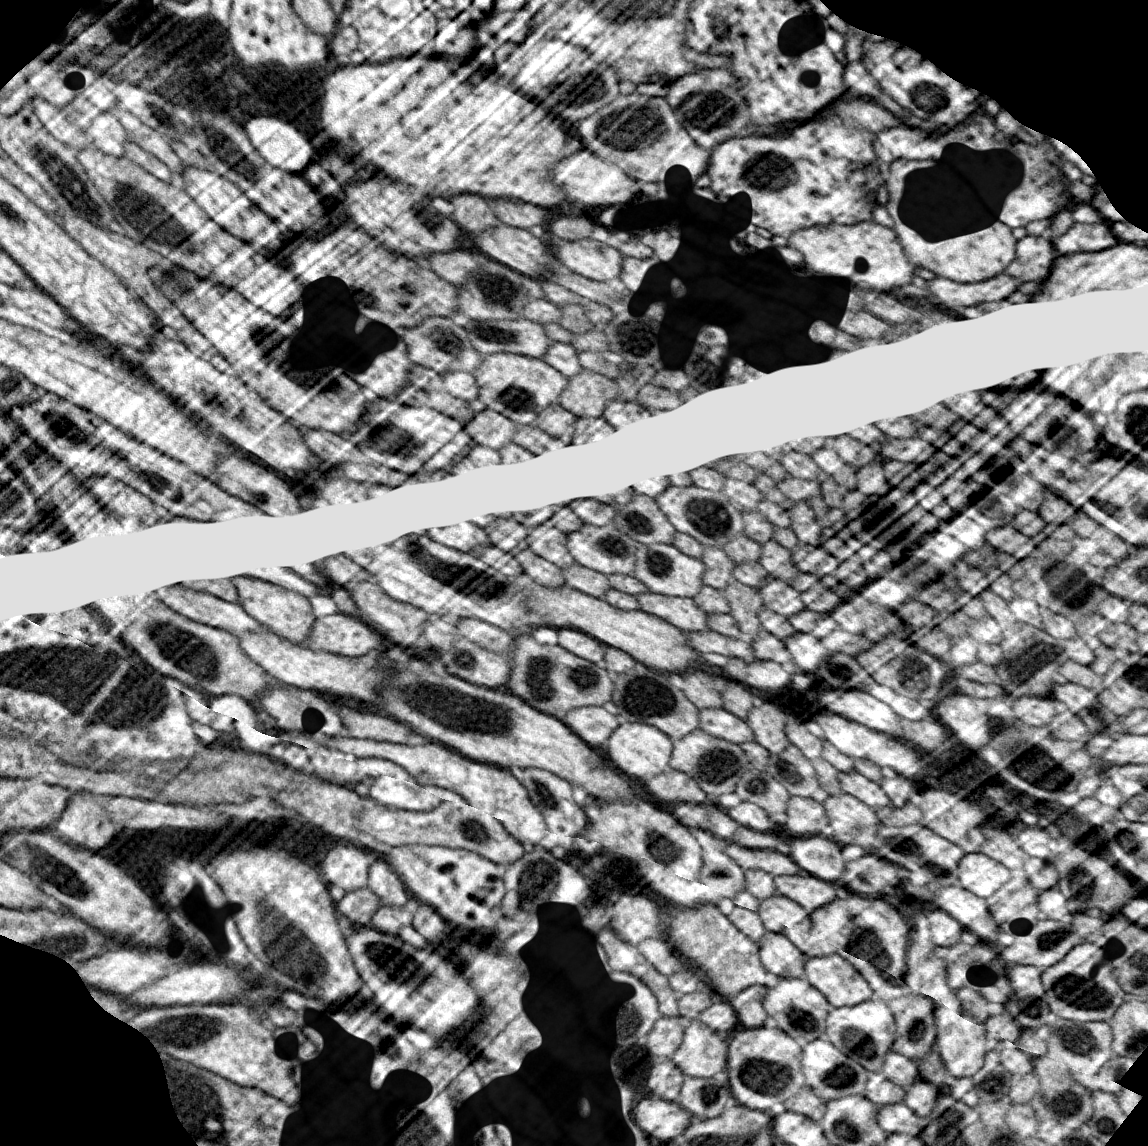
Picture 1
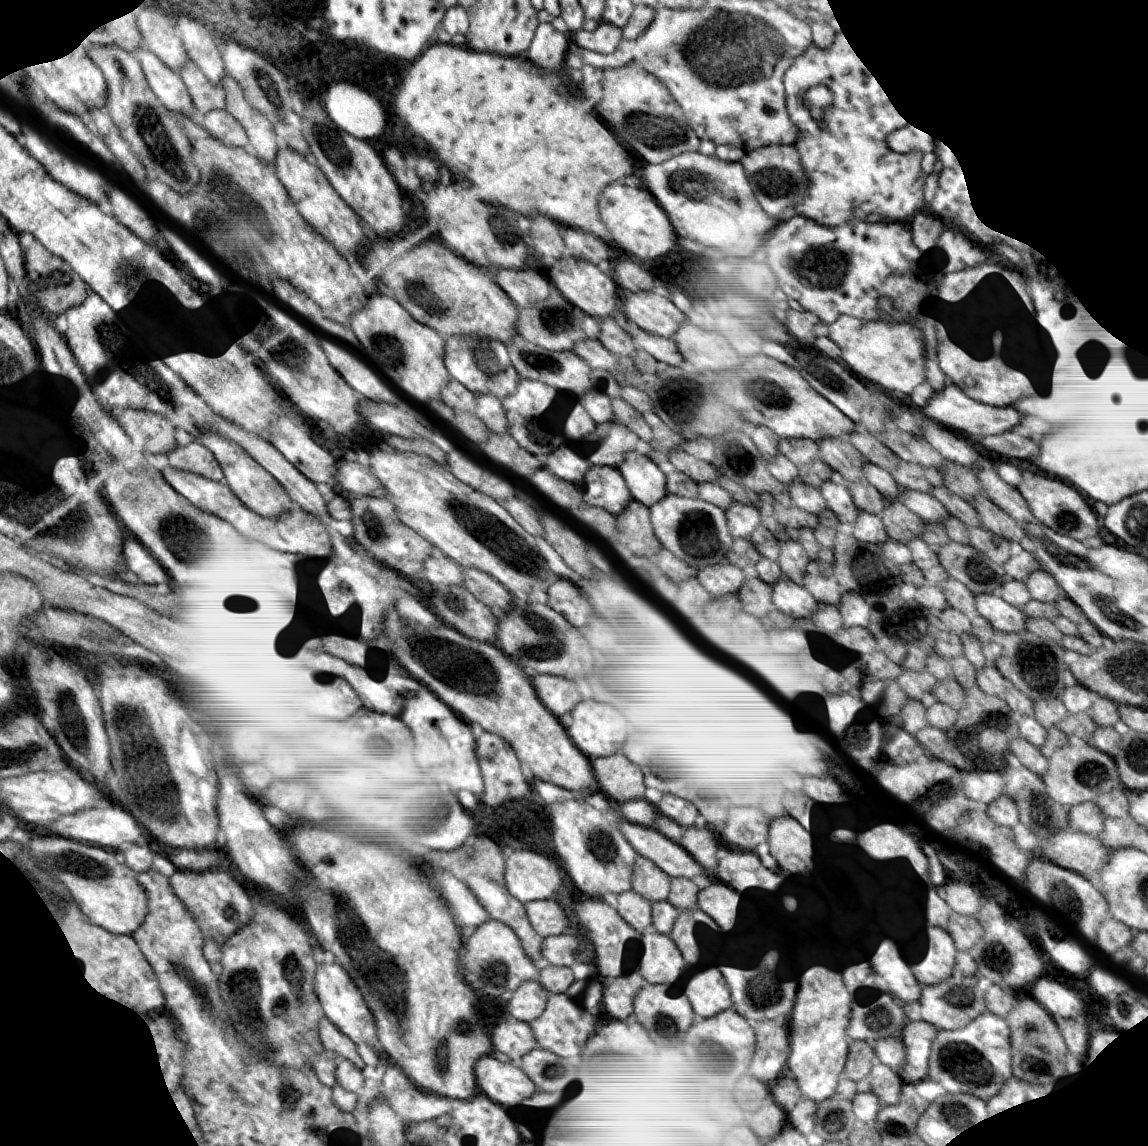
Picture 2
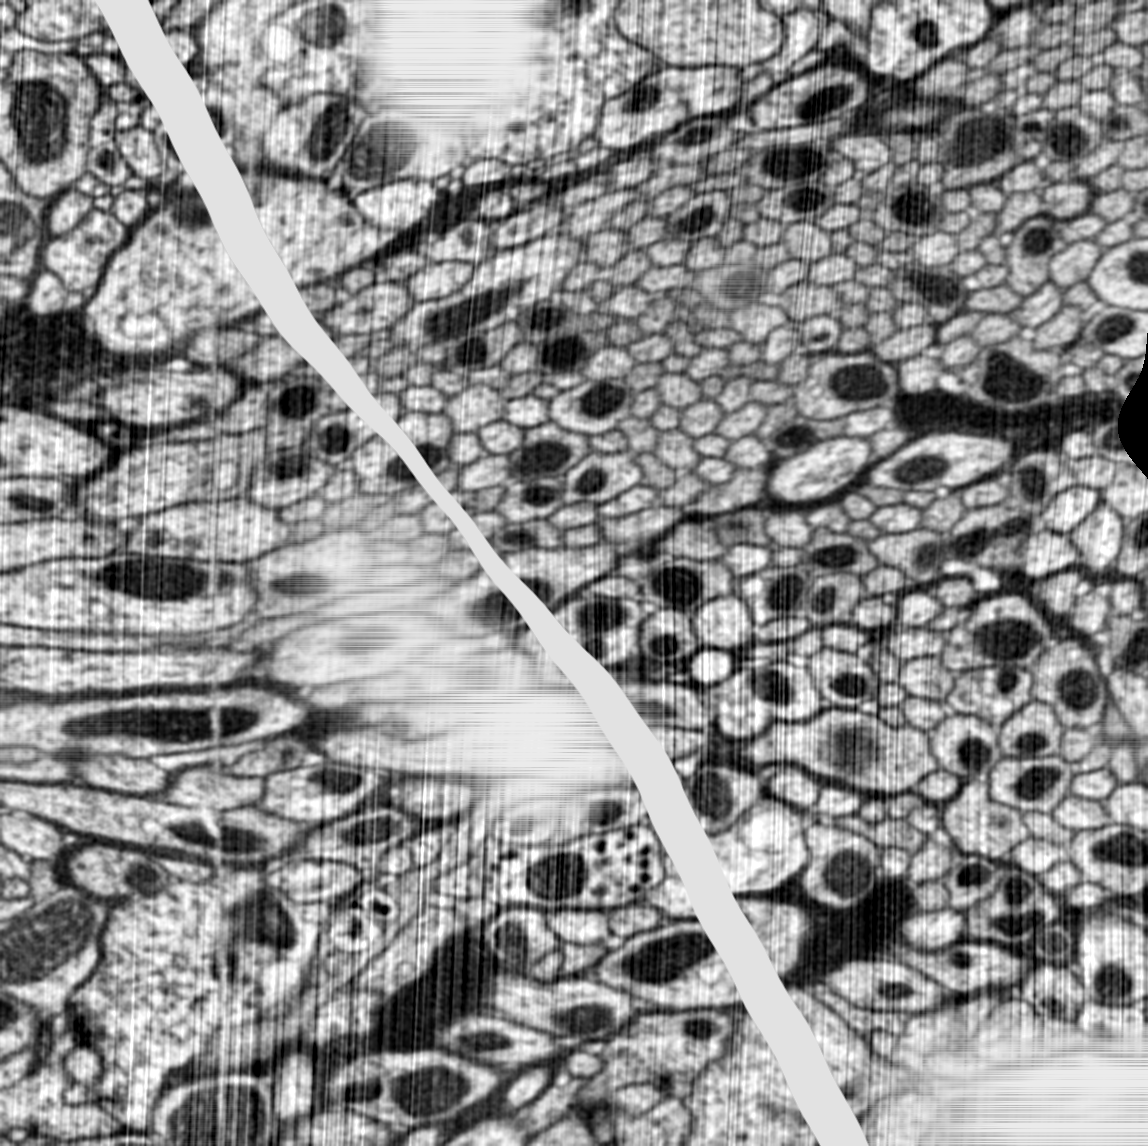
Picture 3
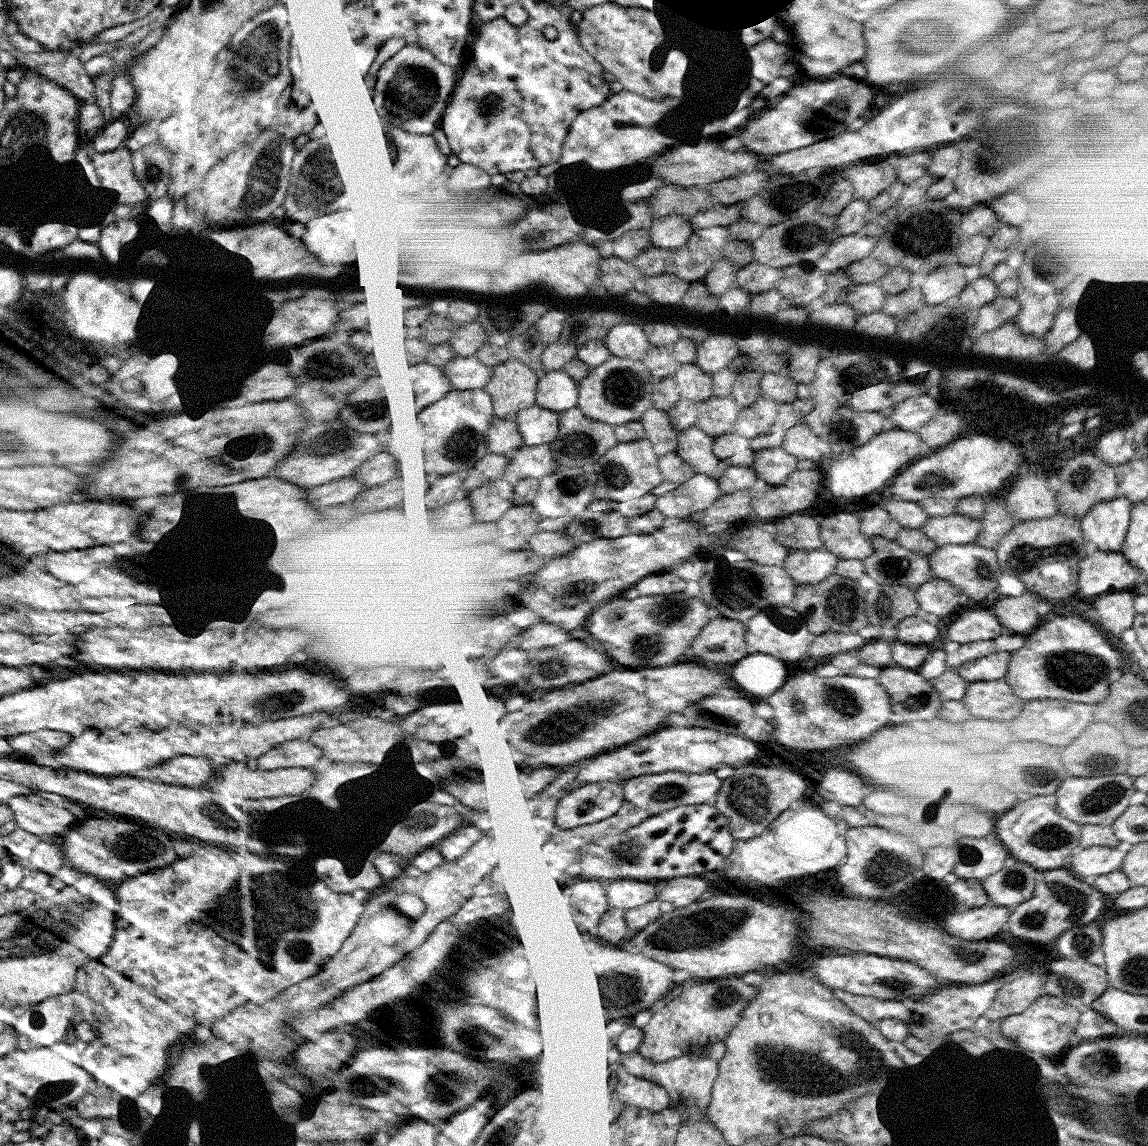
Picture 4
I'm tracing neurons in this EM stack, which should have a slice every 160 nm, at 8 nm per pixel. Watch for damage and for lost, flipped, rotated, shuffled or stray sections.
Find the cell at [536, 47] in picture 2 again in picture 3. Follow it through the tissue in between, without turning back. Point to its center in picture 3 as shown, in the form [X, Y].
[130, 207]

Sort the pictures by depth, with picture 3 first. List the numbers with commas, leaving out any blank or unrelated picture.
3, 4, 1, 2

